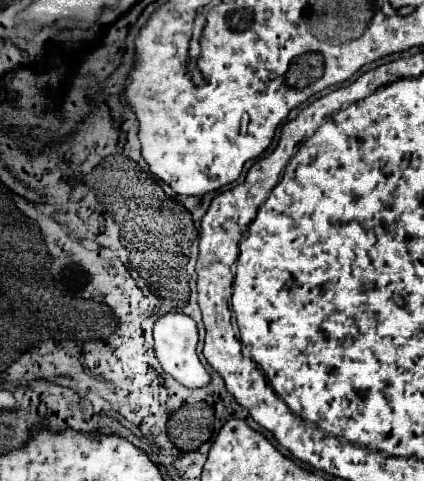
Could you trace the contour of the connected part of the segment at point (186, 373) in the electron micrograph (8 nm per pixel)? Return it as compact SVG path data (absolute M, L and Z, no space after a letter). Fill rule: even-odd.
M179 311L165 313L157 319L153 325L153 339L155 339L155 355L163 367L165 373L169 373L173 379L177 379L185 387L203 387L209 383L209 373L199 363L199 357L195 353L197 347L197 323Z

